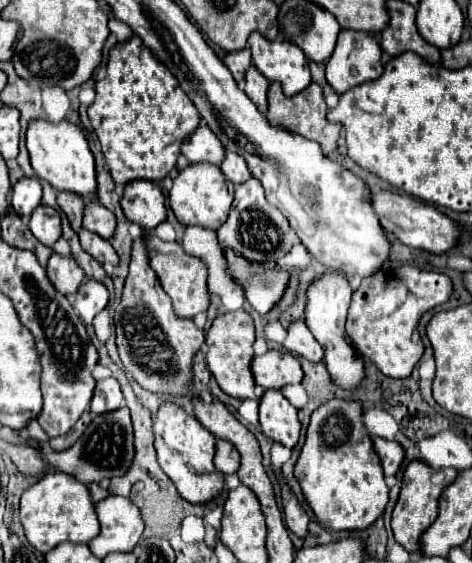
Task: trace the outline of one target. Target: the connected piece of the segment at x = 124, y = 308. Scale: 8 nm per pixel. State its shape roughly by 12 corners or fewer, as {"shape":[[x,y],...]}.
{"shape":[[144,237],[114,311],[122,365],[184,397],[204,331],[174,313]]}

